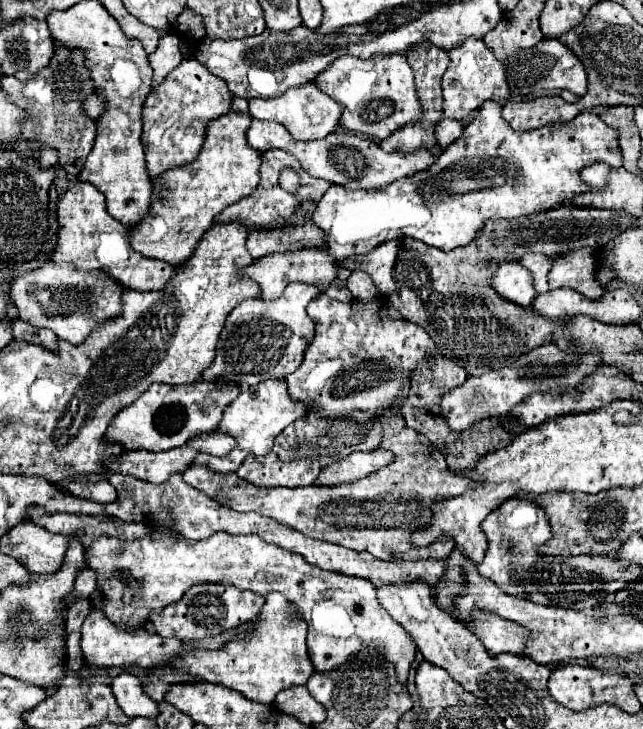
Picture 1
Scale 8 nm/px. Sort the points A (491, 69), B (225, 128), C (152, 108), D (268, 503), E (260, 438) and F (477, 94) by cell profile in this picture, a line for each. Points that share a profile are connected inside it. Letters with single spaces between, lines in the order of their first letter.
A F
B
C
D
E

